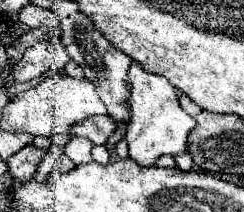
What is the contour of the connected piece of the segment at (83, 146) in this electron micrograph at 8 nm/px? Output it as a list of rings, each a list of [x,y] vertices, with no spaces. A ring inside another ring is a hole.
[[[72,136],[72,140],[68,142],[68,146],[64,148],[66,156],[74,162],[74,164],[82,164],[82,162],[90,162],[92,160],[92,146],[90,140],[86,138],[78,138],[78,136]]]

